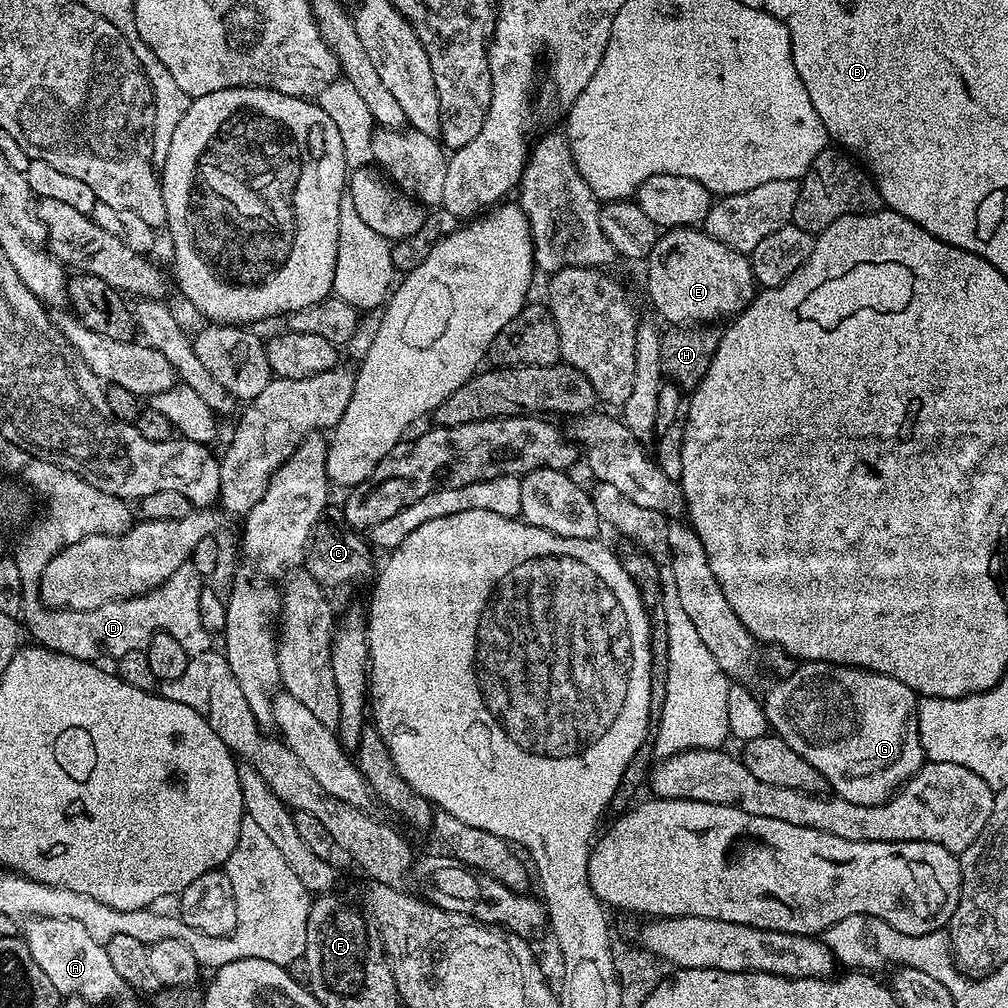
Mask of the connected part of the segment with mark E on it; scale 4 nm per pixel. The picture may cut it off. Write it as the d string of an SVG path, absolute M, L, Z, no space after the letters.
M699 227L669 228L657 235L654 250L646 257L648 264L648 296L656 312L672 326L708 326L720 322L723 316L735 317L752 301L758 285L752 279L752 261L743 252L735 252L730 246L710 238Z

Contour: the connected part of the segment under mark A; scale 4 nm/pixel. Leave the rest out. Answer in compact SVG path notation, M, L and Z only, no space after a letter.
M37 916L29 919L22 929L22 935L28 944L34 962L54 982L54 990L60 992L61 997L81 996L89 1005L96 1006L103 1000L116 1000L126 986L122 978L110 962L110 954L105 945L99 944L90 933L78 922L70 922L70 918L42 918Z

